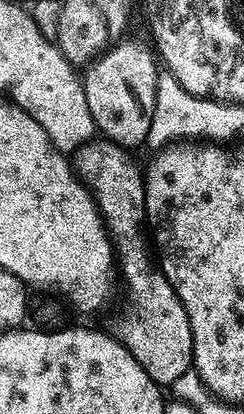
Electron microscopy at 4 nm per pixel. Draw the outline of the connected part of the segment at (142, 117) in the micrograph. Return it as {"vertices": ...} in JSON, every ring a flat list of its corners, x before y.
{"vertices":[[119,48,115,56,102,53,86,69,82,77,85,98,89,106,89,114,93,118,96,129,113,144,118,144,124,150,132,150,138,144,142,145,149,134,149,126,153,122,153,106,151,99,151,84,157,86,160,69,151,72,151,66,157,62,153,56,147,60,149,52,139,52,139,48]]}

